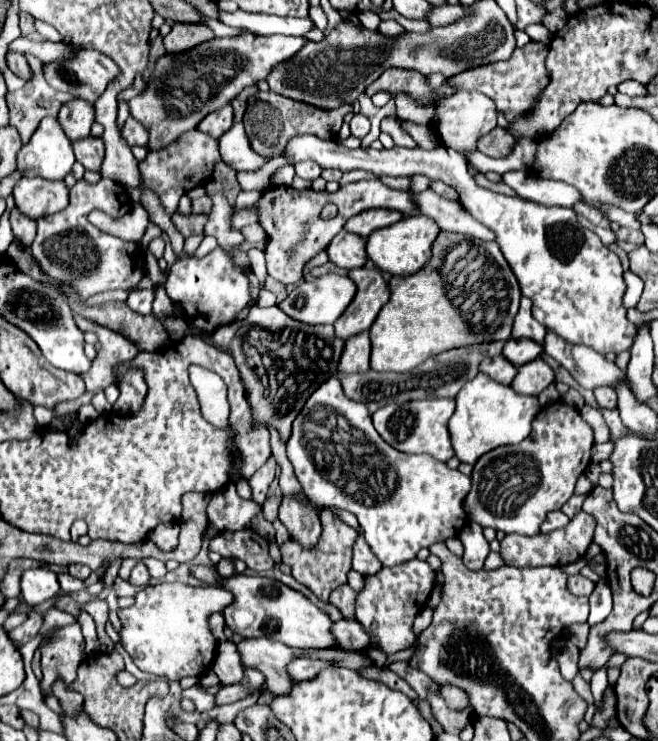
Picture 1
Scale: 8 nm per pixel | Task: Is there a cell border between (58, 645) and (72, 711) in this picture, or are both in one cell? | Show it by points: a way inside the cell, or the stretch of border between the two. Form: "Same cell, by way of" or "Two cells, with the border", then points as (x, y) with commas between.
Two cells, with the border (53, 694), (53, 686), (59, 680), (61, 682), (64, 682), (68, 686)

